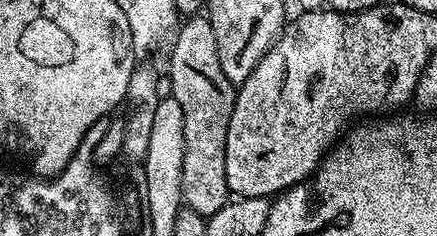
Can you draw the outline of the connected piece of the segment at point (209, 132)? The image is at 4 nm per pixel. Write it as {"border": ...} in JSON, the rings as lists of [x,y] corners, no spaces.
{"border":[[[206,16],[188,17],[182,22],[179,34],[175,37],[175,46],[171,49],[171,89],[170,96],[181,103],[181,115],[185,119],[185,143],[183,144],[183,162],[181,163],[181,191],[183,205],[197,211],[197,215],[209,218],[229,200],[227,180],[225,179],[225,141],[229,131],[229,119],[233,115],[233,103],[236,86],[221,69],[221,59],[217,59],[217,39],[213,27]]]}

